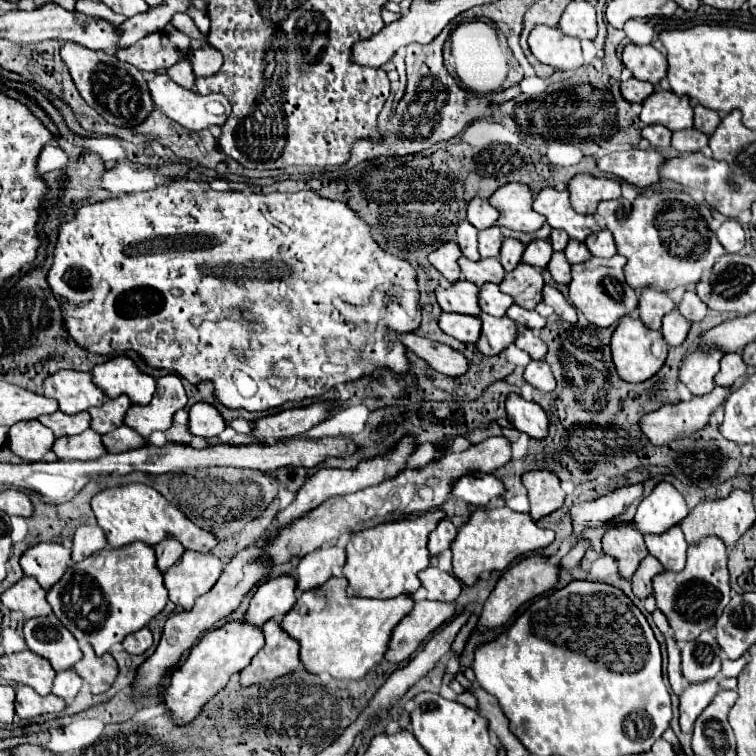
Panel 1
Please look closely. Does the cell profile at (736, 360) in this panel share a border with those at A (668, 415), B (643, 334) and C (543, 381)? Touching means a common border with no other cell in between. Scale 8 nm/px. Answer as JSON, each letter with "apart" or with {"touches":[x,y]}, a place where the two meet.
{"A":{"touches":[724,385]},"B":"apart","C":"apart"}

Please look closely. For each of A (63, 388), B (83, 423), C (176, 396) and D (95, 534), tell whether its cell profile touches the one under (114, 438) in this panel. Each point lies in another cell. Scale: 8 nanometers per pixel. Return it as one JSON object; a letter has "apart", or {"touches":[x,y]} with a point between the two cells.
{"A":"apart","B":"apart","C":{"touches":[136,430]},"D":"apart"}

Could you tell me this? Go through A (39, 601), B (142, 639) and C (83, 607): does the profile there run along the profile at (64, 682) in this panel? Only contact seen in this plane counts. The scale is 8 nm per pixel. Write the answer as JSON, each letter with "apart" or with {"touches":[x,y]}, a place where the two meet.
{"A":"apart","B":"apart","C":"apart"}

